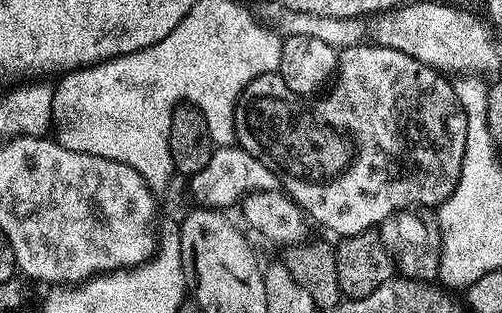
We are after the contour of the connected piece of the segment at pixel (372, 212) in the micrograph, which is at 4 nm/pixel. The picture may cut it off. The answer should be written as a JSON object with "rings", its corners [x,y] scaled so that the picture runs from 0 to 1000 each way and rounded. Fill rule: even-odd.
{"rings":[[[763,141],[729,144],[691,147],[679,163],[673,188],[669,259],[663,265],[663,275],[667,272],[665,291],[651,313],[635,310],[631,319],[604,319],[600,310],[588,307],[582,281],[574,281],[574,268],[566,268],[566,256],[554,233],[528,236],[512,246],[510,256],[490,275],[486,294],[474,313],[472,345],[466,355],[466,393],[472,422],[468,450],[472,463],[518,511],[518,524],[526,524],[526,537],[534,537],[552,562],[556,597],[568,610],[580,642],[602,668],[604,684],[616,690],[624,706],[627,696],[645,732],[659,735],[661,744],[673,748],[671,754],[715,748],[751,725],[787,671],[871,665],[878,658],[908,601],[924,524],[928,374],[908,319],[902,272],[875,227],[865,224],[853,204],[837,204],[837,192],[829,192],[805,166],[783,160]]]}

